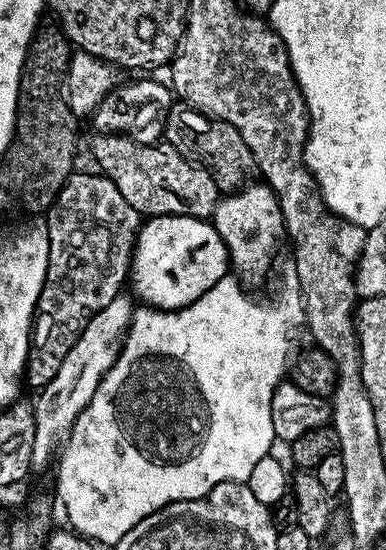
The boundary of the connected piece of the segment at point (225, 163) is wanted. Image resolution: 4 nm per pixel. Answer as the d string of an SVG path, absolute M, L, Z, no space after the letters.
M182 101L172 102L167 114L165 139L177 149L177 153L186 155L192 163L204 167L209 177L213 177L220 193L239 190L248 182L247 174L256 170L255 158L253 153L249 153L249 145L245 145L241 133L237 133L233 125L212 119L210 115L194 110Z

